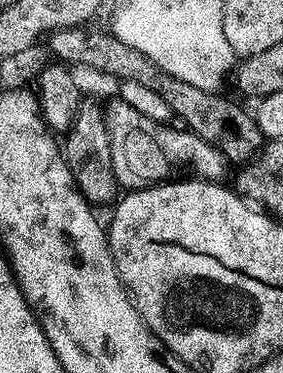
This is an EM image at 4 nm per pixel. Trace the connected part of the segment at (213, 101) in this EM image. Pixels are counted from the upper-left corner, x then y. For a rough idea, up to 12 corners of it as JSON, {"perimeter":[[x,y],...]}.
{"perimeter":[[94,26],[49,33],[53,59],[148,86],[189,131],[245,162],[264,137],[218,92],[172,78]]}

